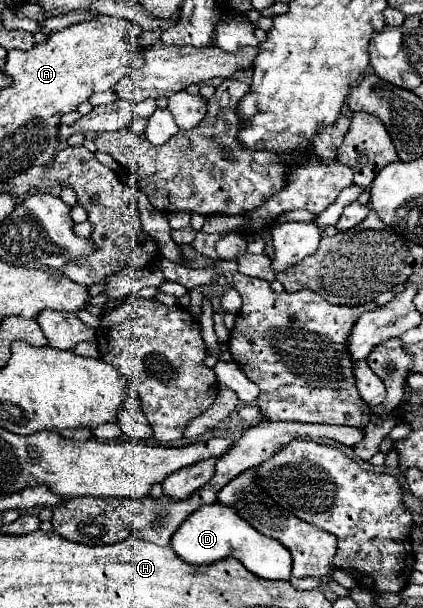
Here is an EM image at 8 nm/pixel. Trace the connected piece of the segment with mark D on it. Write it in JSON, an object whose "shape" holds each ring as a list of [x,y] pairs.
{"shape":[[[219,502],[199,508],[181,524],[179,532],[173,534],[171,546],[175,554],[193,566],[209,566],[213,562],[219,562],[223,558],[237,558],[249,572],[269,578],[269,580],[289,580],[291,576],[291,554],[287,548],[263,534],[259,534],[253,526],[249,526],[233,508],[227,508]]]}

